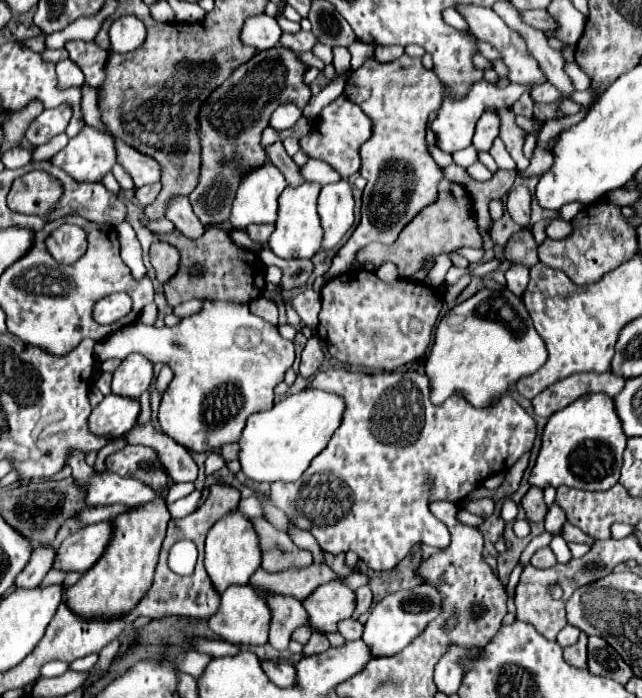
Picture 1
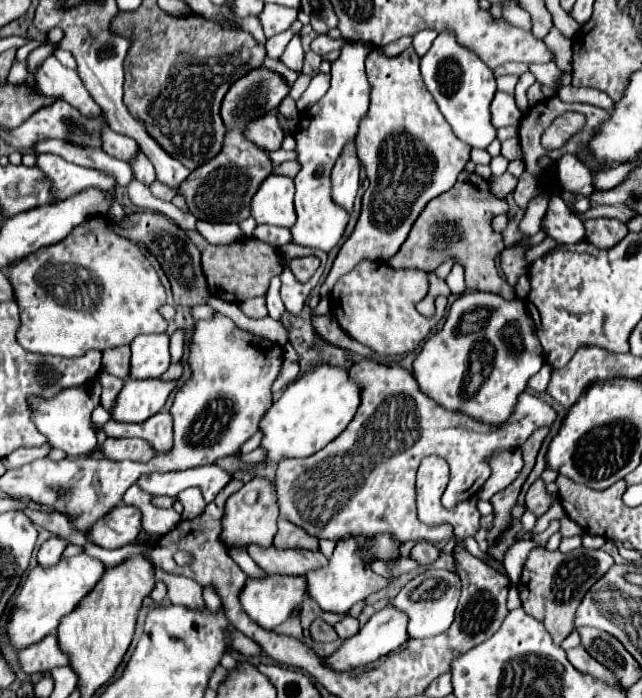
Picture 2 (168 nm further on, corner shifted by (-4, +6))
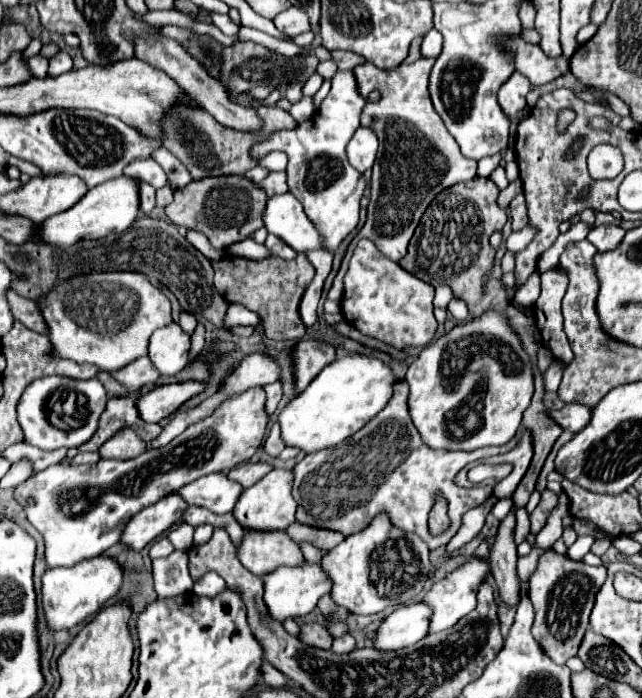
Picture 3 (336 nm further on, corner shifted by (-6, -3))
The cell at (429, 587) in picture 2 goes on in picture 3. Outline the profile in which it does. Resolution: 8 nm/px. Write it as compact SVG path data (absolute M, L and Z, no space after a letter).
M472 557L470 561L466 561L464 565L460 565L452 573L448 573L442 581L438 581L424 597L424 601L434 609L434 617L430 621L430 633L444 631L444 629L456 625L456 621L466 617L470 611L474 611L476 609L476 593L478 593L480 585L488 579L488 575L490 575L488 559Z

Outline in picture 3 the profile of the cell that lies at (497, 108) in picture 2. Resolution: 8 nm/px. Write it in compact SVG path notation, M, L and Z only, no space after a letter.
M518 71L500 87L500 93L498 93L500 107L506 111L506 115L512 121L516 121L518 111L526 107L526 95L530 89L532 89L532 85L530 85L528 77L524 77Z

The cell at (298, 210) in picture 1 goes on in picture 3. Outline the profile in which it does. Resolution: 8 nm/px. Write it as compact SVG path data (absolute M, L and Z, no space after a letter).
M338 71L332 79L332 89L328 97L322 101L320 111L312 119L298 123L294 129L274 131L250 149L250 155L254 159L262 159L270 151L284 151L288 155L288 189L290 193L294 193L296 199L300 199L306 215L326 237L328 251L334 251L344 241L344 237L358 225L360 199L364 195L366 181L364 175L348 163L346 145L354 135L354 129L358 129L360 125L360 113L364 103L366 101L356 89L352 71Z

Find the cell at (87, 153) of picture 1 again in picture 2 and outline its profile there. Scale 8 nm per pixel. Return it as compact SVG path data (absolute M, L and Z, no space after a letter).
M38 154L36 164L52 180L52 190L62 200L82 190L88 190L88 188L112 190L116 186L114 176L102 170L96 170L96 168L84 168L78 164L70 164L62 156L56 156L56 154Z

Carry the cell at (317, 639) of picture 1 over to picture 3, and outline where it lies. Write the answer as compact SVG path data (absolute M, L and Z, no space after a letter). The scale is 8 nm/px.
M302 623L300 625L300 635L298 635L306 645L318 647L318 649L330 649L332 645L332 635L328 629L320 623Z

